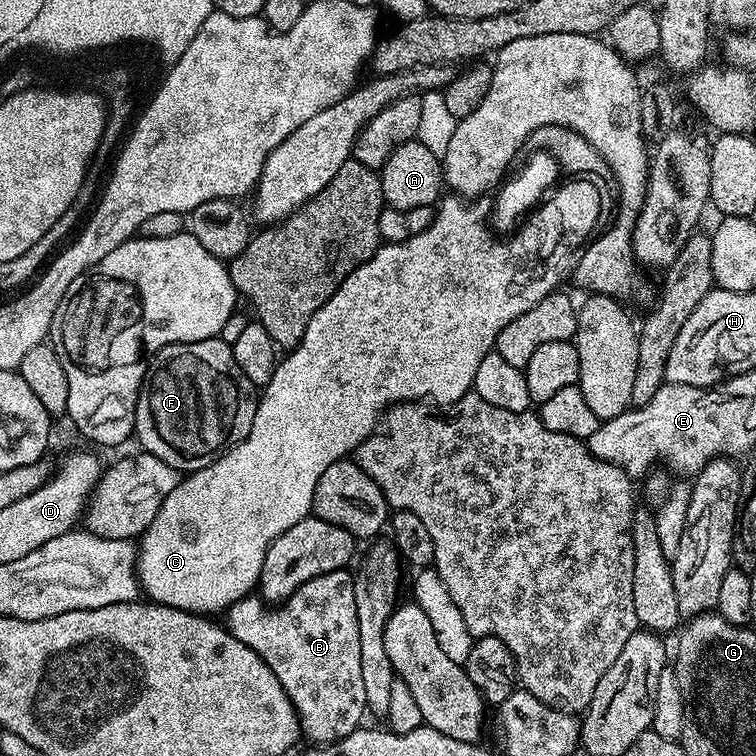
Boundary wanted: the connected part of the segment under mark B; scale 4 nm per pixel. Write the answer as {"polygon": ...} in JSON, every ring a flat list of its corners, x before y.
{"polygon":[[341,570,339,572,331,572,330,574,322,574,318,578,314,578,310,582,306,582,298,591,287,600,283,601,282,606,266,606,265,601,259,595,249,594,243,600,234,602,232,607,227,609,226,627,228,631,234,634,234,638,238,638,238,642,246,642,246,646,250,646,250,650,254,650,254,654,258,654,262,658,262,662,266,662,266,666,270,666,270,670,274,670,274,678,278,678,278,682,282,686,282,690,286,690,286,694,290,698,290,702,296,708,296,715,300,717,300,730,305,737,309,736,311,743,316,746,332,746,342,738,346,738,354,729,361,727,364,714,366,715,367,702,365,685,362,683,361,673,361,647,359,645,358,630,358,613,355,610,355,586,356,581,351,571]]}

